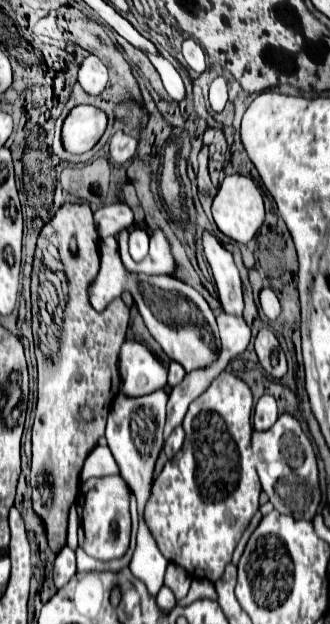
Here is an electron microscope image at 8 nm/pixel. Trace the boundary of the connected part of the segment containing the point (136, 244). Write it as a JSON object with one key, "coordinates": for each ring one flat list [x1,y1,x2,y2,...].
{"coordinates":[[134,228,130,232,130,256,134,262,144,260,148,254,148,232]]}

